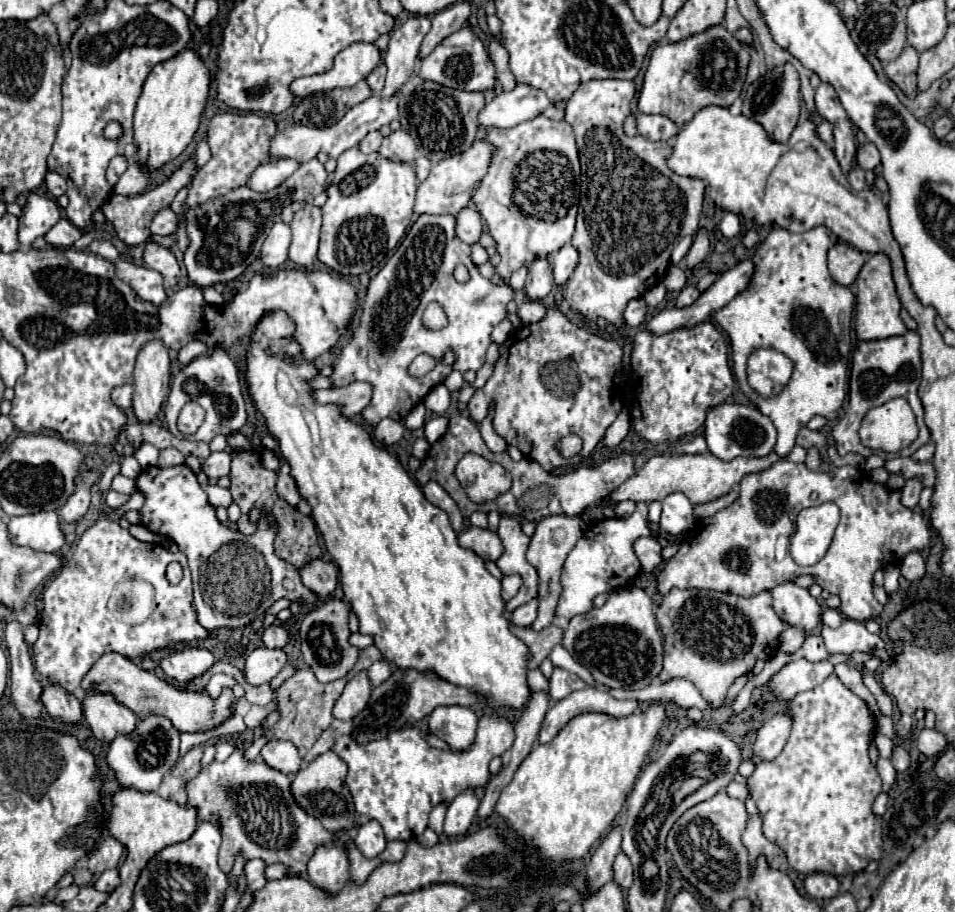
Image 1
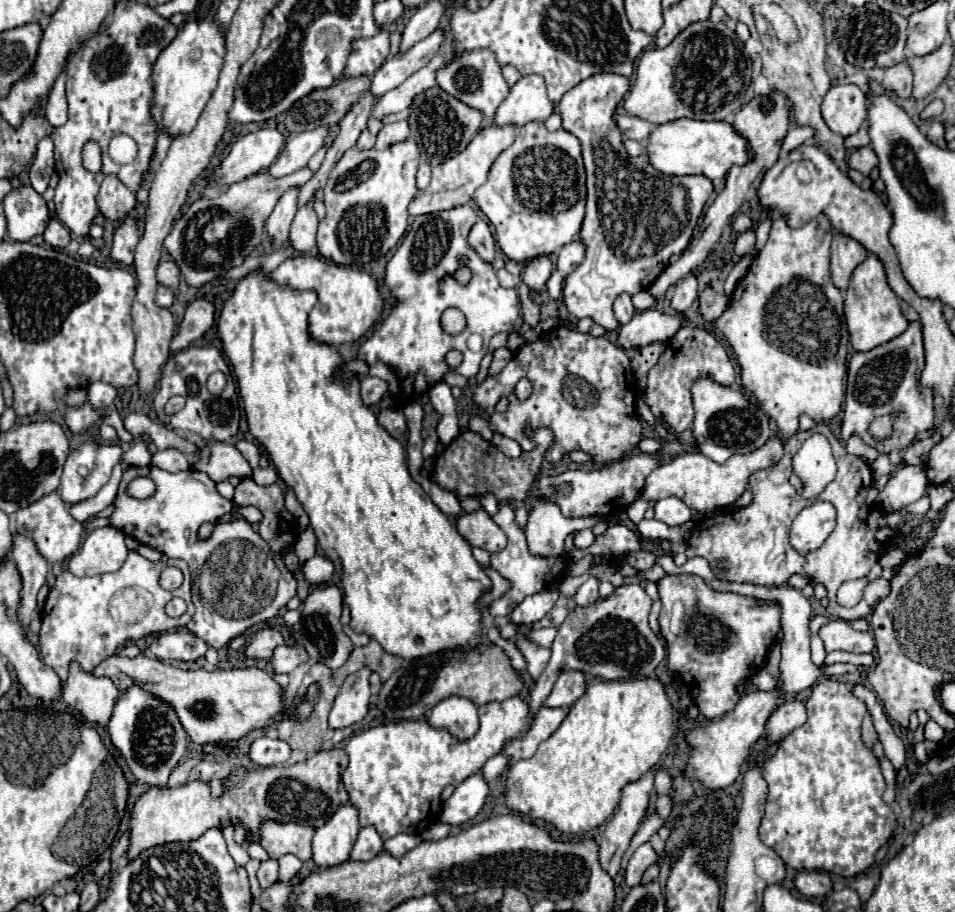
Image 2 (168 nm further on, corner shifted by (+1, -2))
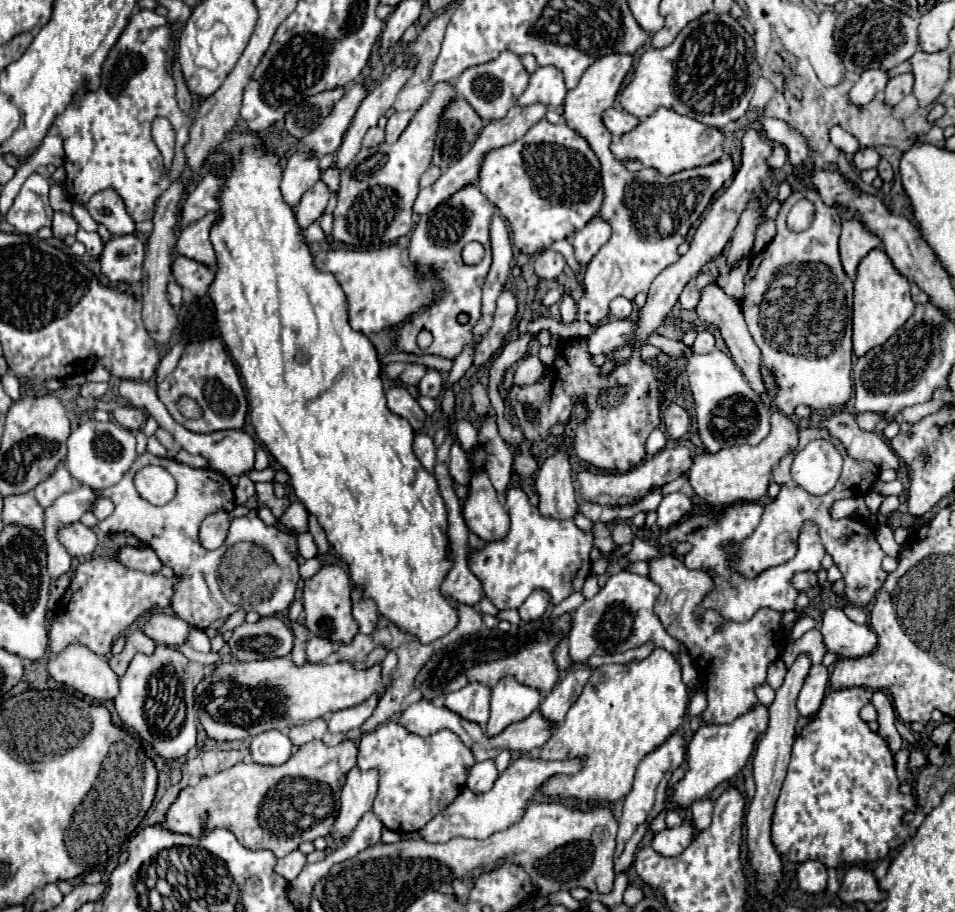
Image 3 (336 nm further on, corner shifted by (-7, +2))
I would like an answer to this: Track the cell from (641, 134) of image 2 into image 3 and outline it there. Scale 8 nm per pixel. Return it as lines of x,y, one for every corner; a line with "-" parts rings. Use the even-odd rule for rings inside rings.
610,107
602,113
602,121
604,121
606,129
612,133
612,137
620,137
620,135
632,131
640,123
640,119
632,117
630,113
626,113
622,109
614,109
614,107

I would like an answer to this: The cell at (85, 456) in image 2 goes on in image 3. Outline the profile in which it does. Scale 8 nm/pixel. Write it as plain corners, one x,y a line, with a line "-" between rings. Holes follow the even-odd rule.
84,421
80,423
68,437
68,471
80,483
92,489
104,489
116,485
120,477
130,469
136,461
136,437
130,429
124,429
116,421

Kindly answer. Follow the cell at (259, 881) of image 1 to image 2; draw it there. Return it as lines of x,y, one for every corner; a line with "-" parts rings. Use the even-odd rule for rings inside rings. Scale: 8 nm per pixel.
264,861
260,863
260,869
258,869
258,883
262,889
274,885
278,881
278,861

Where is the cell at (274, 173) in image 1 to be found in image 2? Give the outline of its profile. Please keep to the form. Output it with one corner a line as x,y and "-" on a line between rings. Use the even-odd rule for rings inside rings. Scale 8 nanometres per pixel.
320,127
308,133
290,135
286,147
278,155
278,159
270,165
268,175
274,179
280,179
284,175
290,175
302,167
308,165
310,157
324,145
324,137
328,133
328,127

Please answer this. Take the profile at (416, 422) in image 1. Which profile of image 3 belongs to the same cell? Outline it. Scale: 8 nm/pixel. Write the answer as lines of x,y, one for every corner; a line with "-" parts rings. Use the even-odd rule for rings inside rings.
418,433
418,437
414,437
414,453
420,459
420,463
432,473
434,471
434,463
436,463
436,447
432,443
430,437
424,437
426,433

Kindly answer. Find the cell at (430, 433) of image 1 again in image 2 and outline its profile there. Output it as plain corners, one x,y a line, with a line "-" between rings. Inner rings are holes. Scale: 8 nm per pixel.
454,413
454,417
442,417
436,425
436,433
438,433
438,439
442,445
448,445
456,433
460,433
460,425
458,425
458,417

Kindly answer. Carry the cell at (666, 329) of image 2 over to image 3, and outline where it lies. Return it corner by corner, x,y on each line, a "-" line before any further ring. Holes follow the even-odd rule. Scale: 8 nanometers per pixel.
608,321
604,325
598,325
596,331
592,331
588,339
588,353
590,355
600,355
600,353
610,353
620,345
620,341
628,341
628,333
632,333
634,321

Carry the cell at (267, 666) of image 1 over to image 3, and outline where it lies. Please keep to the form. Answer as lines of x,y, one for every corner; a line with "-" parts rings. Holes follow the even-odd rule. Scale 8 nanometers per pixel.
312,637
306,645
306,655
308,661
326,661
334,653
334,643
322,637

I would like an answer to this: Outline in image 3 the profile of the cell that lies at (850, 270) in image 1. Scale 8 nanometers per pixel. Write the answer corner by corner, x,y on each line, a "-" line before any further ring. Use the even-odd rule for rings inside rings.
848,219
842,223
842,235
840,235
840,259
844,265
844,271
850,279
856,279
856,267
858,263
876,247
880,247
882,241
866,229
866,225
858,219

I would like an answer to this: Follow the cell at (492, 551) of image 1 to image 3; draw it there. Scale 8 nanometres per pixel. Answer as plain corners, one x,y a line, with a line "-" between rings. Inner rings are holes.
486,473
472,475
462,515
468,529
484,541
498,541
500,537
506,537
510,529
510,517
498,501
498,493

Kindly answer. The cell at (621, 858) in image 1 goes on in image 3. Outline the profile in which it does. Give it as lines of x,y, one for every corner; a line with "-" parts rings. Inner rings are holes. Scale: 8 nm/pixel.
682,823
680,827
664,829
664,831
654,835
652,847
660,855
676,857
676,855
680,855
690,845
690,841
694,839
694,831
696,831
694,823

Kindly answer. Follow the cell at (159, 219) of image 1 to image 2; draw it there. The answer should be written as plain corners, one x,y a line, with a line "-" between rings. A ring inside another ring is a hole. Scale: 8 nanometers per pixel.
106,175
98,193
98,205
106,219
120,221
120,217
126,217
136,209
138,201
136,195
116,175

